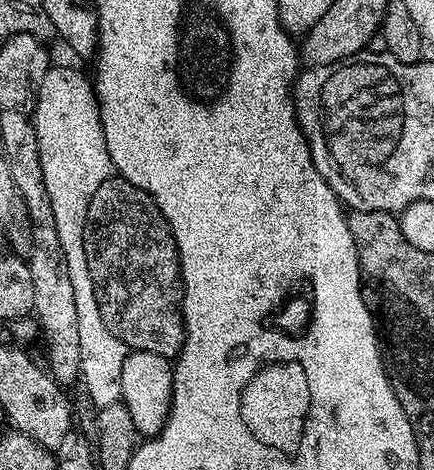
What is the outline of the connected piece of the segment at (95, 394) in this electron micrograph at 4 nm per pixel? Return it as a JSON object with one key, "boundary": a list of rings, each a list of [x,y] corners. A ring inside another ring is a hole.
{"boundary":[[[51,67],[48,79],[36,90],[34,101],[34,129],[36,142],[40,146],[40,170],[44,170],[44,186],[48,190],[48,202],[52,206],[52,218],[56,218],[56,234],[60,234],[60,246],[64,249],[64,262],[68,262],[68,272],[72,281],[73,301],[76,302],[77,334],[80,335],[79,377],[84,382],[86,392],[97,409],[117,403],[121,399],[120,371],[124,358],[130,349],[108,330],[99,303],[96,302],[95,287],[88,269],[88,258],[84,254],[84,230],[88,206],[92,194],[100,190],[100,182],[112,175],[110,155],[102,133],[102,116],[98,112],[98,97],[89,79],[86,80],[74,68]]]}

